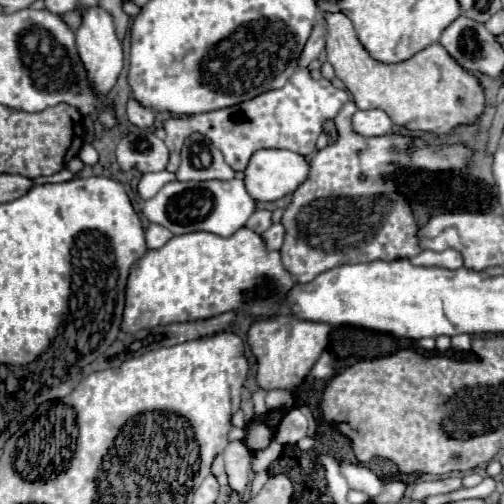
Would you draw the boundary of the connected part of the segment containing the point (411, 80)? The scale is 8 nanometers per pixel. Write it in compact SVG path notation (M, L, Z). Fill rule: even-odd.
M324 14L326 24L328 24L328 34L326 34L326 54L328 54L328 62L332 64L336 76L344 82L346 90L352 94L356 106L360 110L384 110L392 124L396 126L404 126L408 132L426 132L426 134L434 134L436 138L446 138L456 126L462 124L474 124L480 114L484 112L484 88L480 84L480 80L476 76L472 76L470 72L466 72L448 52L446 48L442 48L442 44L432 44L428 48L424 48L422 52L414 54L410 60L406 62L398 62L398 64L382 64L374 58L370 58L370 54L362 48L362 44L356 38L354 26L352 22L342 14Z

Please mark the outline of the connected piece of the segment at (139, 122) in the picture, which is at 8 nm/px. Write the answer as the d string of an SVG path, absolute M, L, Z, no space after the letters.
M134 98L128 100L128 120L138 128L150 128L154 124L154 110L140 106Z

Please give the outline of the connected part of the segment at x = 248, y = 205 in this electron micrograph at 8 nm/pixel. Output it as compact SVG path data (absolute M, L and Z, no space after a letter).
M238 178L232 180L208 180L208 182L170 182L156 196L144 202L142 214L172 234L188 234L194 230L212 232L218 236L232 236L254 212L254 200Z

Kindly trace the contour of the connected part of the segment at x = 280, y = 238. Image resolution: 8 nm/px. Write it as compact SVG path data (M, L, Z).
M272 224L264 234L262 240L266 242L266 250L280 250L284 242L284 226L282 224Z

